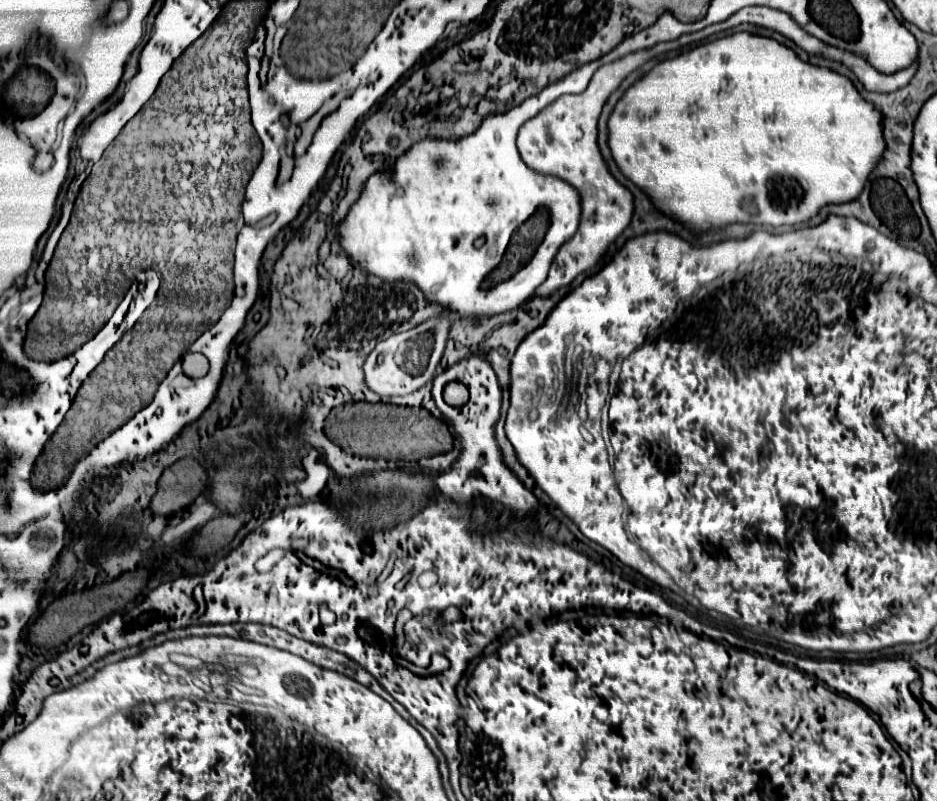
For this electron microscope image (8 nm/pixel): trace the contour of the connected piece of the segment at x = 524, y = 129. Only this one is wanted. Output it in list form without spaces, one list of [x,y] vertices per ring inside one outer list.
[[[674,39],[668,43],[658,43],[650,49],[634,51],[634,53],[624,55],[612,63],[606,63],[594,73],[594,77],[584,93],[562,95],[560,99],[556,99],[554,103],[544,107],[536,117],[528,119],[520,127],[518,151],[524,159],[524,163],[528,167],[536,169],[540,175],[552,175],[552,177],[558,177],[558,179],[566,181],[568,185],[576,187],[580,193],[580,209],[582,209],[580,231],[576,231],[576,235],[572,235],[572,239],[568,239],[568,243],[564,243],[558,249],[558,253],[550,265],[548,279],[534,293],[534,297],[550,297],[560,287],[570,285],[580,273],[586,273],[592,267],[596,267],[598,261],[602,259],[602,255],[606,253],[608,245],[612,245],[616,241],[616,237],[630,225],[632,211],[634,211],[632,195],[628,193],[628,189],[618,185],[618,181],[610,175],[606,163],[602,161],[602,155],[600,155],[600,149],[596,143],[596,137],[598,137],[596,123],[598,123],[602,105],[606,103],[610,93],[620,85],[620,81],[630,71],[634,71],[642,63],[646,63],[650,57],[656,57],[666,51],[676,51],[676,49],[680,49],[680,41]]]

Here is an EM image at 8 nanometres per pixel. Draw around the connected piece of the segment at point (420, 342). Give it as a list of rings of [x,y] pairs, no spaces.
[[[442,313],[436,319],[428,319],[426,323],[398,333],[390,335],[388,339],[380,341],[374,351],[366,357],[364,363],[364,381],[366,385],[378,393],[380,397],[394,397],[394,395],[408,395],[424,387],[428,381],[432,381],[434,371],[442,359],[446,337],[450,329],[450,313]]]

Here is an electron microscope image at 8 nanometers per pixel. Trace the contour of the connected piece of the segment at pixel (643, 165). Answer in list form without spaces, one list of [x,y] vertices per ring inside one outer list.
[[[740,31],[694,47],[692,51],[678,57],[664,59],[656,63],[646,75],[642,75],[634,85],[630,85],[608,117],[608,147],[620,173],[642,193],[646,193],[658,211],[662,211],[672,221],[680,221],[692,235],[702,235],[710,229],[720,229],[732,223],[756,223],[770,227],[796,225],[812,219],[824,205],[840,205],[856,199],[886,151],[882,119],[884,117],[874,107],[874,103],[868,103],[848,77],[802,61],[790,47],[778,43],[776,39]]]

